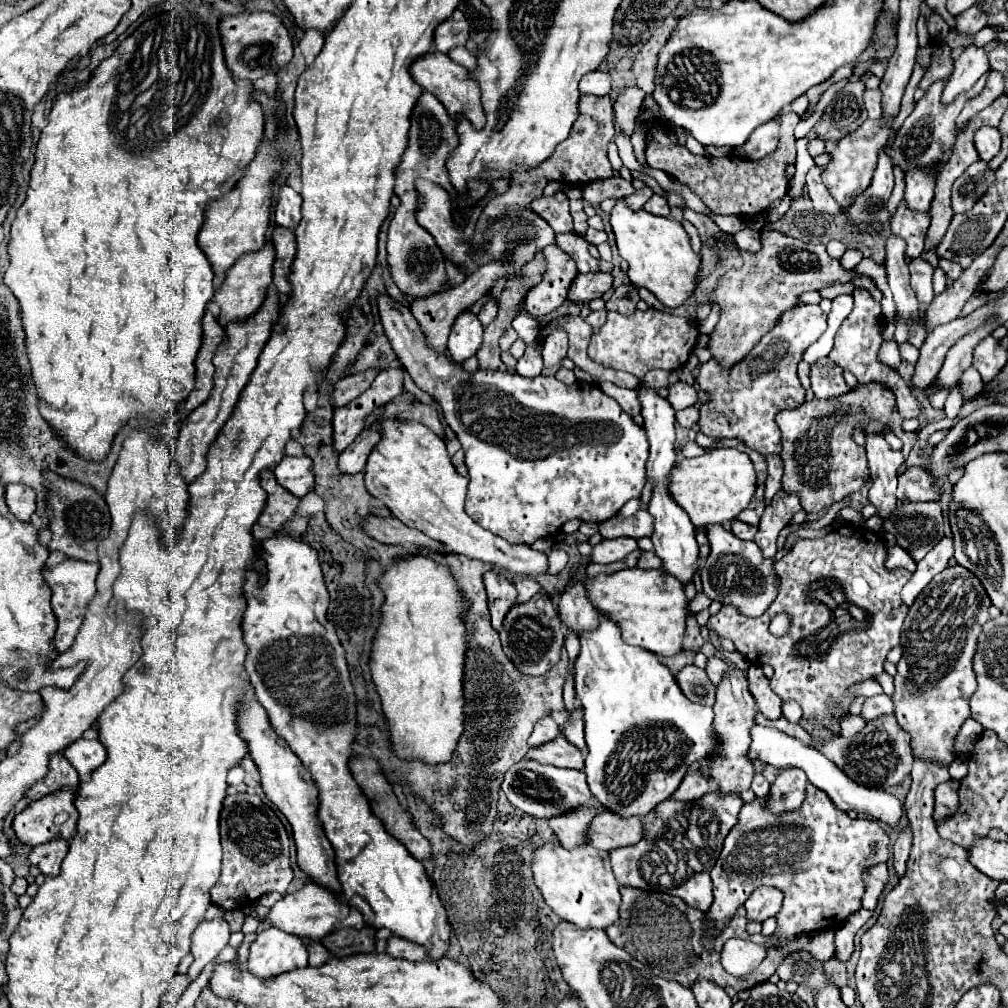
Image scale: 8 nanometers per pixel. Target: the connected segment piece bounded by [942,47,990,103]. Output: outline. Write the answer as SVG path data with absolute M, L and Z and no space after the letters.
M966 47L960 55L960 59L954 63L954 71L946 83L942 101L952 103L952 99L956 95L960 95L962 91L968 91L980 75L984 75L990 69L988 63L988 55L982 47Z

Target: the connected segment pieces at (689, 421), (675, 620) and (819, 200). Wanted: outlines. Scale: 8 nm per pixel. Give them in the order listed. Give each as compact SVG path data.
M698 407L682 409L680 413L676 413L676 421L678 421L682 427L690 429L690 427L692 427L692 425L696 425L696 421L698 421Z
M638 567L624 569L612 575L596 575L582 579L588 601L602 615L620 627L622 639L628 645L638 645L656 655L672 657L682 651L684 621L686 621L686 595L674 577L664 579L660 569L642 571Z
M812 167L806 173L806 187L808 187L808 195L814 203L814 209L820 213L828 213L828 215L836 215L840 213L840 209L836 209L836 201L832 201L832 195L828 193L828 189L824 187L822 179L820 179L820 167Z

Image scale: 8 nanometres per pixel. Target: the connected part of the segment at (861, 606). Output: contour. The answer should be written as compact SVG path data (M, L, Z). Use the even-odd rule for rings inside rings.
M844 525L832 529L828 535L820 539L798 539L792 551L774 563L780 575L780 589L776 601L770 609L756 619L740 617L736 609L720 609L708 621L708 629L714 629L720 637L730 639L736 649L752 663L768 663L774 667L774 679L770 681L772 691L782 697L784 701L794 699L802 705L804 717L808 717L814 725L822 725L832 733L840 733L840 721L848 715L848 705L852 697L848 697L848 687L872 679L880 675L884 669L886 655L892 647L900 645L902 623L906 617L906 609L900 601L900 591L910 579L908 569L894 569L888 571L884 567L886 545L878 539L878 535L866 527ZM776 613L790 613L792 615L792 631L786 637L774 637L768 631L770 619ZM826 699L842 699L844 709L828 711L824 705Z

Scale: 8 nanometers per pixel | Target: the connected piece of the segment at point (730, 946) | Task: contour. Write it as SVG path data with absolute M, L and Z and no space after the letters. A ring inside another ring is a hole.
M732 938L722 949L722 967L730 975L746 975L754 971L766 957L768 945L746 943L743 939Z

